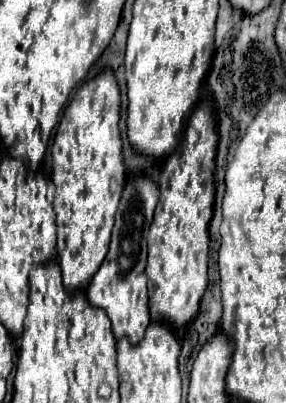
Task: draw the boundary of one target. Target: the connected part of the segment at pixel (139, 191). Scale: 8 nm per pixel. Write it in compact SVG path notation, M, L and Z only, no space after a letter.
M141 172L127 176L121 194L121 204L115 216L115 228L111 234L109 252L85 290L87 300L93 306L107 310L115 338L127 336L131 344L137 344L145 336L145 328L151 322L145 264L147 264L147 232L153 222L157 198L159 198L159 190L147 174Z

